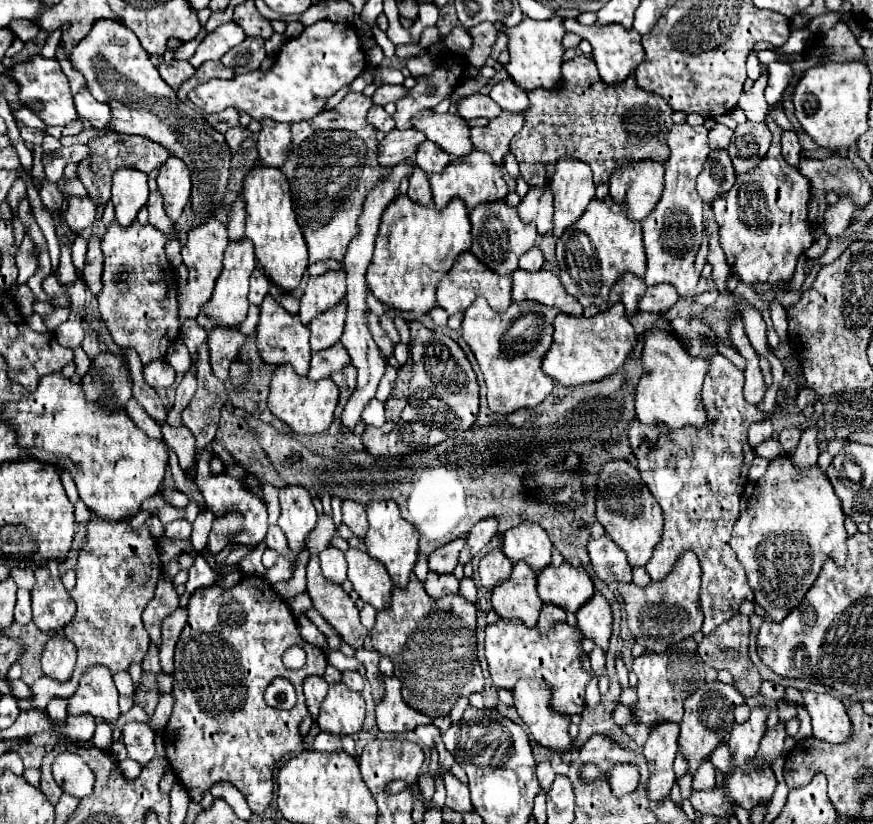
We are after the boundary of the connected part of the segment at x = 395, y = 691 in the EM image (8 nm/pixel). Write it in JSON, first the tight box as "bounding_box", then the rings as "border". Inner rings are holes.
{"bounding_box":[375,674,431,732],"border":[[[379,674],[379,680],[383,684],[383,700],[375,704],[375,716],[377,726],[381,732],[405,732],[413,730],[417,724],[431,724],[431,716],[423,716],[421,712],[415,712],[409,704],[403,704],[401,696],[401,684],[395,680],[395,676]]]}

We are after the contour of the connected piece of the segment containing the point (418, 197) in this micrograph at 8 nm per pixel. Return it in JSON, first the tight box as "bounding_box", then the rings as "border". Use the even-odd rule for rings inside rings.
{"bounding_box":[407,166,433,206],"border":[[[415,166],[415,172],[411,172],[409,176],[409,192],[407,196],[423,206],[429,206],[433,196],[431,196],[431,186],[429,186],[429,178],[427,174]]]}

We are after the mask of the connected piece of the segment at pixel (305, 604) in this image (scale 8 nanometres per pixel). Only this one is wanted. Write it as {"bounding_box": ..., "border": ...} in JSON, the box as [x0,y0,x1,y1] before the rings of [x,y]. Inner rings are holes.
{"bounding_box":[290,592,313,616],"border":[[[303,592],[303,594],[299,594],[299,596],[295,596],[291,599],[290,608],[293,610],[293,614],[298,616],[305,614],[307,610],[311,610],[313,604],[311,604],[311,598],[307,592]]]}

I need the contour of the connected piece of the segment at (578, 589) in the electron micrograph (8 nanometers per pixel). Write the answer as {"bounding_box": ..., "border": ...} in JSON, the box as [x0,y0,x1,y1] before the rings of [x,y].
{"bounding_box":[537,562,595,612],"border":[[[567,562],[561,566],[547,566],[537,572],[537,592],[543,602],[563,606],[565,610],[577,612],[595,592],[591,578],[583,568],[575,568]]]}

